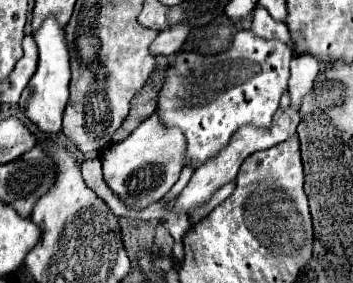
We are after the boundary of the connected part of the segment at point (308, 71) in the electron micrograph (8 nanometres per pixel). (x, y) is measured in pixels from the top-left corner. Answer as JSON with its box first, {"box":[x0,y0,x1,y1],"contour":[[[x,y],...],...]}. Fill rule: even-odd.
{"box":[289,55,319,107],"contour":[[[295,55],[291,61],[291,79],[289,79],[289,95],[291,107],[301,107],[305,95],[313,89],[313,81],[319,73],[319,61],[311,55]]]}

